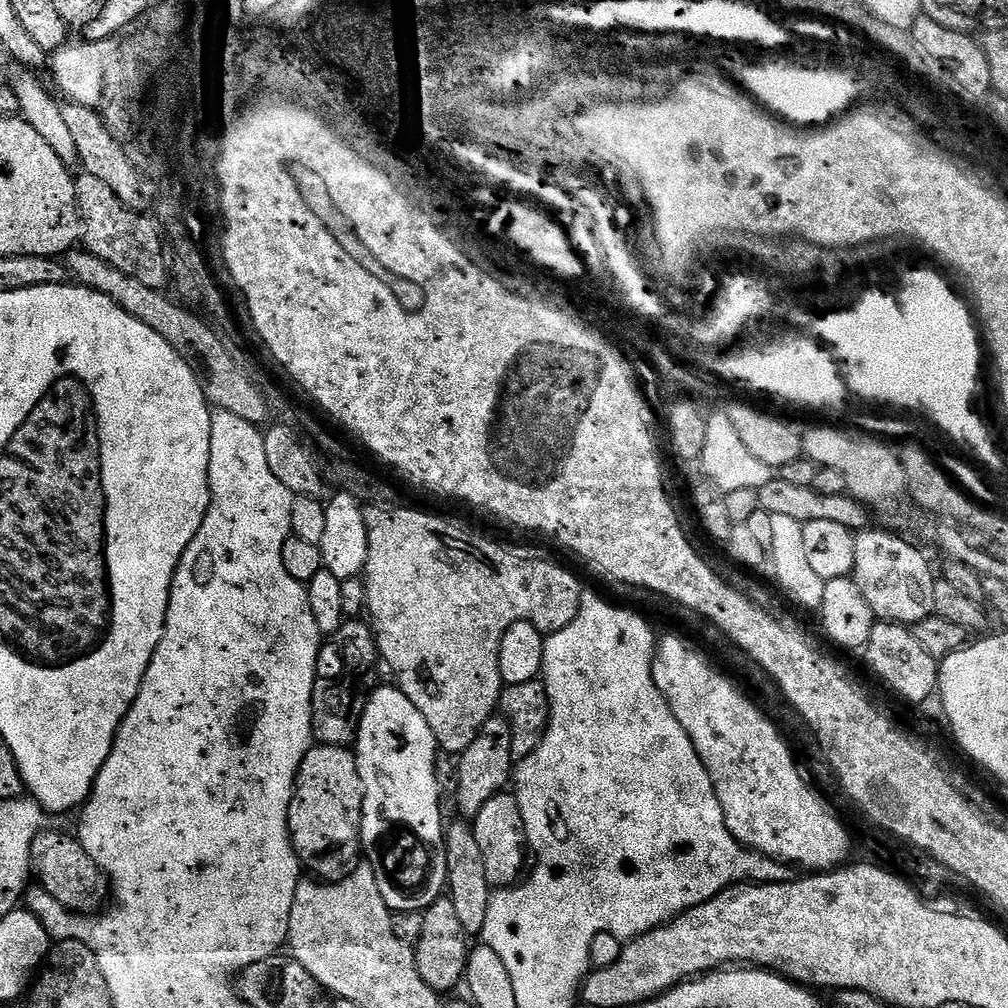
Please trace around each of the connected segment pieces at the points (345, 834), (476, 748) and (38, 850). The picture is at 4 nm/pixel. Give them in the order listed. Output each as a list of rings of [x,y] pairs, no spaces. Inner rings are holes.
[[[316,744],[302,758],[288,811],[288,837],[301,865],[320,882],[343,880],[361,859],[364,787],[351,747]]]
[[[493,714],[470,746],[459,753],[460,765],[456,768],[456,808],[464,818],[475,818],[478,810],[490,802],[498,793],[509,787],[514,776],[514,761],[510,750],[510,734],[503,716]]]
[[[40,832],[32,843],[32,870],[31,875],[40,879],[39,887],[48,892],[72,914],[96,914],[100,903],[109,899],[110,884],[104,871],[86,854],[75,835],[67,836],[64,832]]]

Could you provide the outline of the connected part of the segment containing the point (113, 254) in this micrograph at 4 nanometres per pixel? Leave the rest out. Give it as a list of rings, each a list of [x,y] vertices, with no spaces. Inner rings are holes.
[[[87,174],[75,177],[76,205],[82,221],[82,244],[90,254],[94,254],[108,262],[114,270],[122,270],[122,274],[130,274],[130,278],[138,278],[138,282],[146,282],[146,286],[163,289],[164,283],[170,280],[170,264],[164,257],[164,244],[160,241],[162,232],[153,221],[140,216],[139,211],[127,208],[114,190],[102,182],[102,178],[94,178]]]

